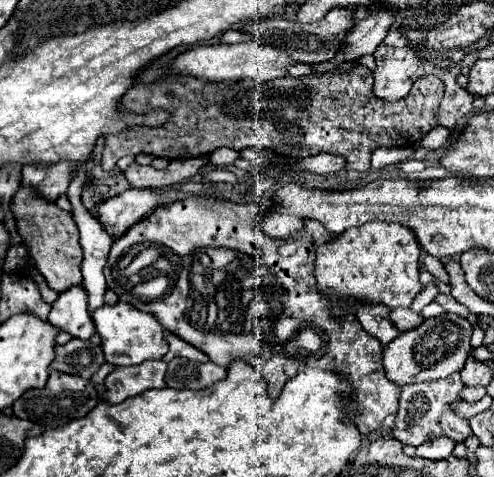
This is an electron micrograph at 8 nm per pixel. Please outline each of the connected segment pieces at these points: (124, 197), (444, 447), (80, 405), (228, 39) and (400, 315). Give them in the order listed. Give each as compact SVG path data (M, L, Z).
M125 190L119 196L105 200L97 208L97 218L107 234L117 240L157 206L157 194L151 190Z
M433 438L427 444L417 446L417 456L427 460L443 460L453 452L455 442L451 438Z
M51 370L47 386L41 388L41 390L25 392L13 404L13 414L23 418L23 420L31 420L31 422L35 422L39 426L45 426L45 428L59 428L59 426L63 426L63 424L91 412L91 408L95 408L97 402L99 402L99 396L97 396L95 388L91 388L91 384L87 380L83 380L79 376L61 374L61 372Z
M227 30L223 34L220 42L223 44L231 44L231 42L243 42L243 40L253 40L253 34L245 34L245 32L237 32L237 30Z
M399 308L391 310L391 322L399 328L399 332L405 332L407 326L419 326L425 318L419 312L413 312L411 308Z

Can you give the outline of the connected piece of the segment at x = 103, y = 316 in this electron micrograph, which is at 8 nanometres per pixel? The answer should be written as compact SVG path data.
M115 304L115 306L103 306L93 312L93 320L97 326L97 332L103 340L103 352L105 360L109 364L119 366L135 366L145 360L161 360L167 354L167 342L163 340L163 328L157 322L153 314L135 310L131 304Z

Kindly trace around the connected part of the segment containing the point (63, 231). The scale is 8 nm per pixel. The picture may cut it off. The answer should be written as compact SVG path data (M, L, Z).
M19 188L11 208L17 220L19 234L25 240L25 244L31 248L29 256L35 260L35 266L45 278L47 286L55 290L57 294L69 290L71 286L81 286L83 284L83 276L81 276L83 250L79 244L79 230L73 220L73 214L59 210L55 204L45 202L33 190L27 190L27 188Z

